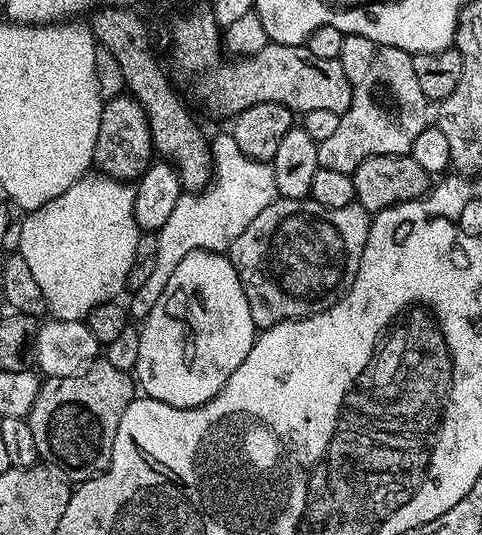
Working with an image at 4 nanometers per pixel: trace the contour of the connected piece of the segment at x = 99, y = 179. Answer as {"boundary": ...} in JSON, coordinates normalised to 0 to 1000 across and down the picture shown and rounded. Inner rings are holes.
{"boundary":[[[183,323],[143,346],[127,368],[110,368],[110,376],[46,404],[35,473],[68,508],[68,525],[77,525],[77,535],[85,538],[85,555],[98,566],[98,581],[112,594],[135,600],[178,598],[195,574],[232,564],[259,544],[293,437],[276,406],[278,374],[280,351],[270,340],[237,335],[232,327]]]}

